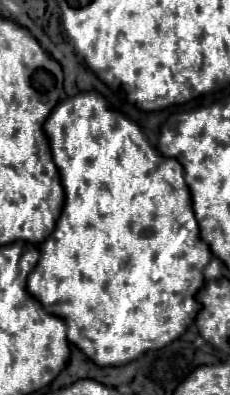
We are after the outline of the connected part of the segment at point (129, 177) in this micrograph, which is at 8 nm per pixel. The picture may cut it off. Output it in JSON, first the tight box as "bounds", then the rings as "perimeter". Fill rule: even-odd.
{"bounds":[27,92,213,366],"perimeter":[[[81,92],[81,94],[75,94],[67,100],[63,100],[61,104],[57,104],[45,122],[45,134],[51,144],[53,162],[57,164],[57,168],[61,172],[67,208],[63,208],[61,218],[55,226],[55,232],[41,246],[41,258],[39,258],[37,266],[33,268],[33,272],[29,274],[27,288],[29,288],[31,296],[37,298],[47,312],[57,314],[67,322],[69,342],[79,346],[85,352],[85,356],[91,358],[93,362],[97,362],[99,366],[121,366],[121,364],[127,364],[127,362],[139,358],[147,350],[159,350],[159,348],[171,344],[187,330],[195,312],[199,312],[197,292],[203,286],[203,268],[213,258],[211,248],[199,236],[199,226],[197,226],[197,220],[193,214],[191,194],[189,194],[189,190],[185,192],[183,166],[177,160],[169,160],[169,158],[161,156],[159,150],[155,146],[151,146],[151,142],[147,140],[143,130],[133,120],[123,116],[121,112],[109,108],[107,100],[97,92]]]}

